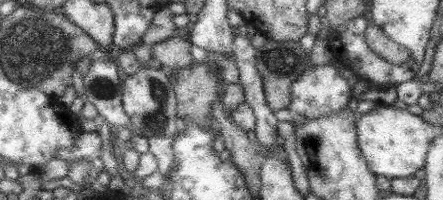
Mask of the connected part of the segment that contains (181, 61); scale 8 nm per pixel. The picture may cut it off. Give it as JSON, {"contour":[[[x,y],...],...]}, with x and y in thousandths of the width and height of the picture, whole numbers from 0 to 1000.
{"contour":[[[393,175],[343,235],[341,275],[354,325],[368,325],[393,350],[424,335],[436,315],[429,275],[431,215],[422,190]]]}

